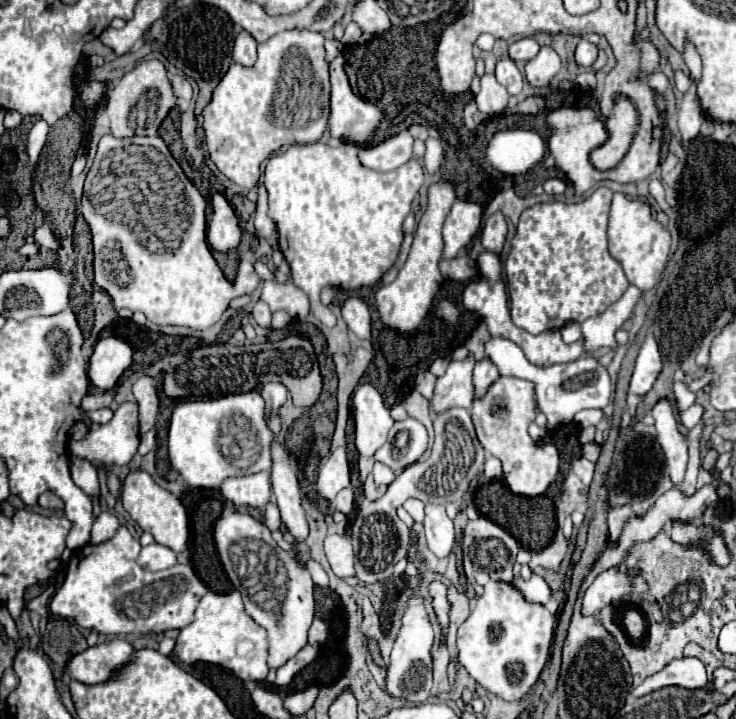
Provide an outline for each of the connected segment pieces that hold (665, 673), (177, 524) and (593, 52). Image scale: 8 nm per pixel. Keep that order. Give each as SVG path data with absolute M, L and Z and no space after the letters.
M696 657L674 659L660 673L656 673L654 677L648 677L638 687L638 691L652 693L652 691L668 687L668 685L684 687L684 689L704 689L708 685L704 663Z
M130 471L124 481L122 481L122 505L128 511L128 515L142 527L142 531L150 531L156 539L156 543L170 547L172 551L180 553L186 549L188 543L188 515L184 505L180 503L180 499L172 493L168 493L166 489L162 489L160 485L156 485L152 481L152 477L142 471Z
M582 39L576 47L576 63L578 65L584 65L584 67L590 67L594 61L596 61L596 55L598 55L598 47L586 39Z

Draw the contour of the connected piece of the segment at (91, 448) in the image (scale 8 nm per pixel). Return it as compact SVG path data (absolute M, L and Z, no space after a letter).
M122 403L118 405L118 409L114 411L114 417L106 425L100 425L96 431L90 431L88 437L82 441L70 441L70 453L92 461L94 467L106 465L106 463L128 465L138 450L139 442L138 405L137 403Z

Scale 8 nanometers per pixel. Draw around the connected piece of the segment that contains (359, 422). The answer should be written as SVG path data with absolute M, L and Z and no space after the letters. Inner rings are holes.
M364 383L352 395L356 421L356 449L360 455L372 457L386 443L388 431L394 425L390 410L374 385Z

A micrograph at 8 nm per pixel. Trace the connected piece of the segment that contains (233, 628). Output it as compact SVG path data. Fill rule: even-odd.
M208 591L196 609L194 621L180 631L176 639L174 655L188 665L196 661L222 665L224 669L234 671L242 681L264 681L268 675L266 629L262 629L244 611L242 597L238 591L230 591L230 593Z

